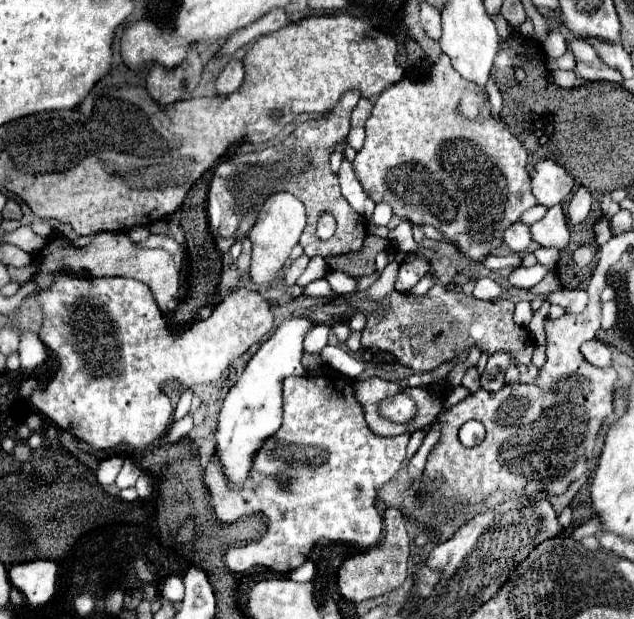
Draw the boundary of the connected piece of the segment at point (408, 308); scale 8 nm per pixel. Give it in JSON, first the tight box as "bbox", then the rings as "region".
{"bbox":[361,283,539,383],"region":[[[439,283],[439,285],[433,285],[425,295],[419,295],[419,297],[393,291],[379,303],[379,307],[389,307],[391,313],[389,313],[387,319],[377,319],[375,311],[367,315],[367,323],[365,323],[365,329],[361,333],[363,347],[365,349],[389,351],[389,353],[393,353],[399,359],[401,365],[405,365],[405,367],[409,367],[409,369],[413,369],[417,373],[433,371],[441,363],[461,357],[467,349],[471,349],[475,345],[487,355],[493,355],[497,351],[509,351],[513,361],[511,361],[511,365],[507,369],[507,379],[505,379],[507,383],[531,383],[537,377],[539,369],[531,363],[531,353],[533,353],[531,337],[529,337],[525,327],[521,327],[521,325],[517,325],[513,321],[515,303],[511,303],[507,299],[499,299],[495,303],[493,301],[479,301],[475,297],[469,297],[469,295],[463,295],[463,293],[455,293],[453,289],[449,289],[449,287]]]}

